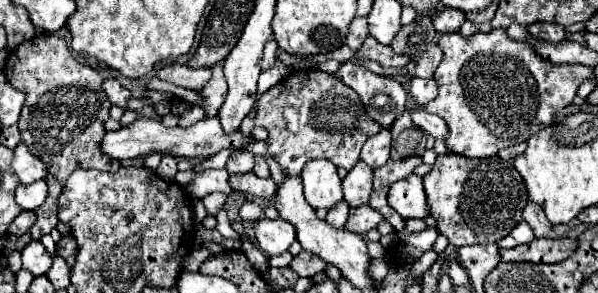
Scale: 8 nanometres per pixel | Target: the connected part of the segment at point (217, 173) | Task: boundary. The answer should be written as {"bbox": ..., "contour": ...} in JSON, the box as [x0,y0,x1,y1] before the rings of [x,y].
{"bbox":[185,169,233,199],"contour":[[[207,169],[207,171],[197,173],[193,181],[189,181],[185,191],[193,199],[203,199],[205,195],[215,193],[215,191],[221,191],[225,195],[233,193],[233,189],[229,187],[229,173],[225,169]]]}

